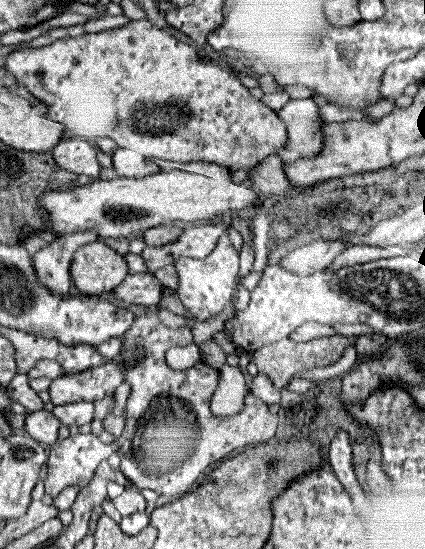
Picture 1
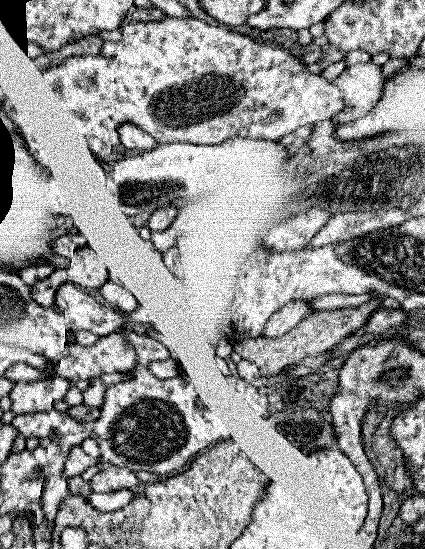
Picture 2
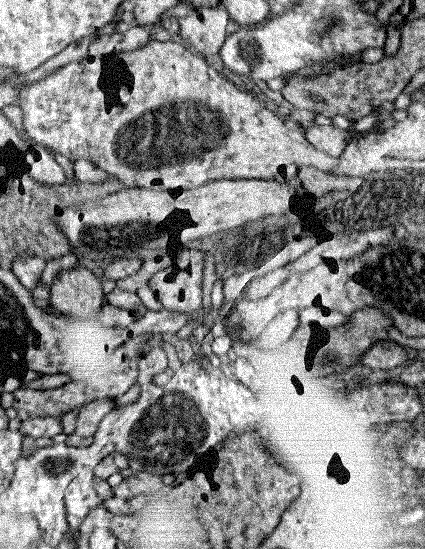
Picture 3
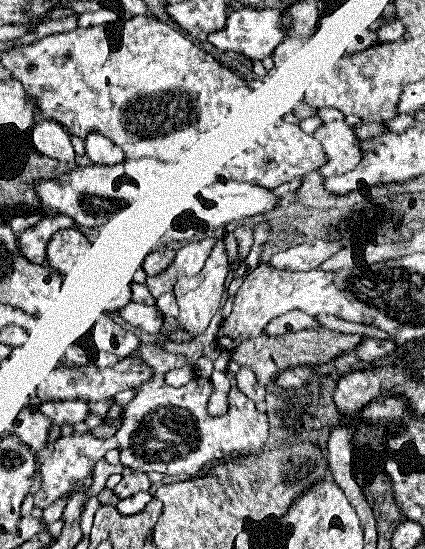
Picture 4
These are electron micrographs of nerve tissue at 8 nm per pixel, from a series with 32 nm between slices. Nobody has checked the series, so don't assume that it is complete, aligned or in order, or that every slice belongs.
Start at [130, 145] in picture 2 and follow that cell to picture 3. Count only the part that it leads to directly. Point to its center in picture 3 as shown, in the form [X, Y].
[87, 172]

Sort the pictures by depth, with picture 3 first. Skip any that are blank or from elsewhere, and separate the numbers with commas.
3, 2, 4, 1

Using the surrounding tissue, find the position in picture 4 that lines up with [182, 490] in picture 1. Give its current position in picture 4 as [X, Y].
[187, 474]

